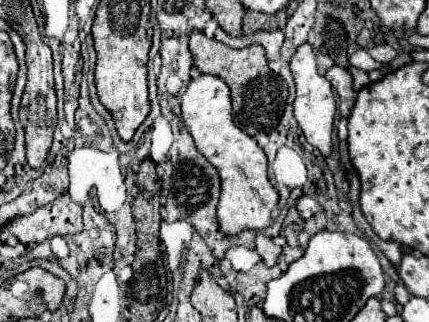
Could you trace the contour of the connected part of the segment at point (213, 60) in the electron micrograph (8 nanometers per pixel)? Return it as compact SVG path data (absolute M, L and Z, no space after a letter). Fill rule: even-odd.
M193 32L189 38L189 50L193 56L193 66L201 74L219 76L231 90L233 102L233 120L235 124L249 136L257 136L257 132L273 132L281 120L287 102L287 88L281 76L275 76L265 58L265 50L259 44L251 44L243 50L233 50L221 44L219 40L211 40L201 32Z

